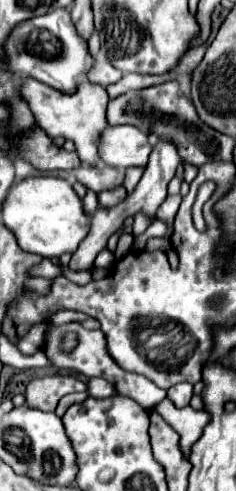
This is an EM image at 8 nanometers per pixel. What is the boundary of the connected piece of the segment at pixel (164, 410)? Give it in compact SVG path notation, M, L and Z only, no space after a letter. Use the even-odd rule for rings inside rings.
M164 399L162 403L156 405L156 411L174 427L174 431L180 435L180 449L184 453L184 459L188 459L192 443L196 443L196 439L200 439L204 427L210 423L210 413L206 409L192 409L188 407L174 407L172 401Z

